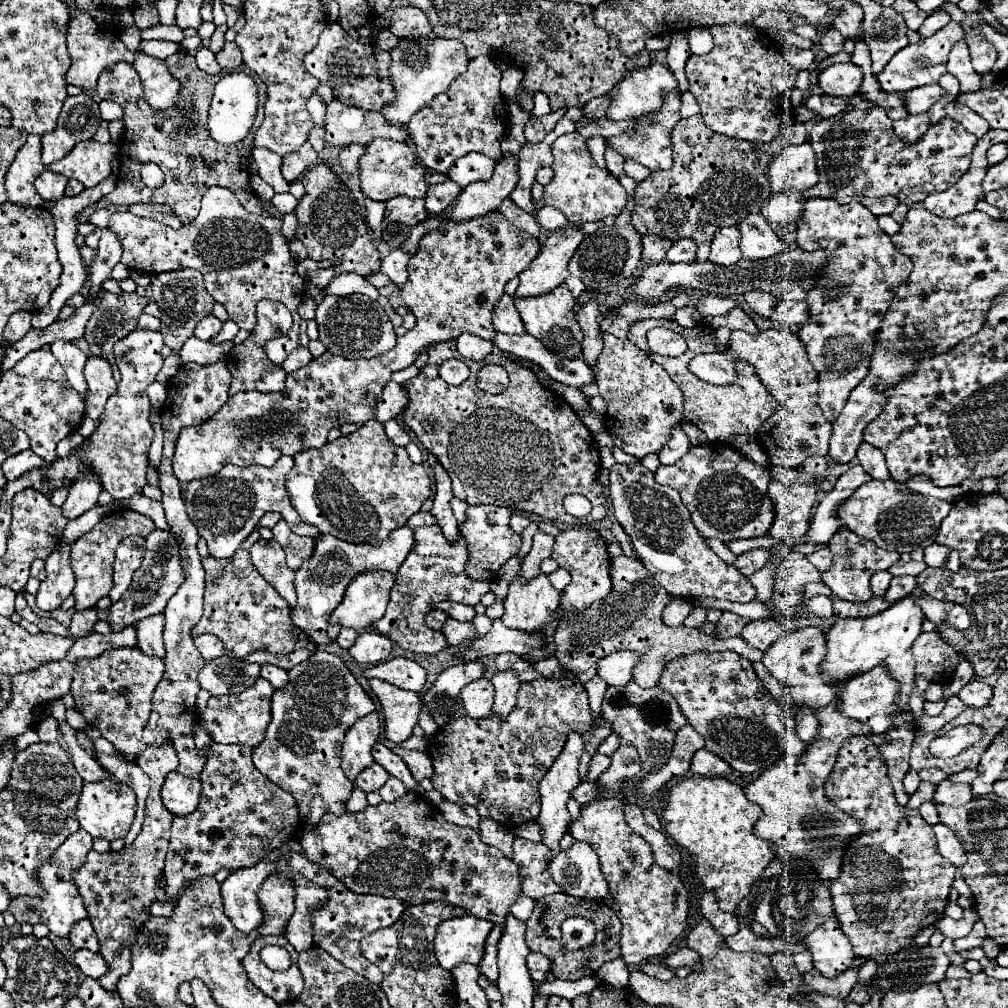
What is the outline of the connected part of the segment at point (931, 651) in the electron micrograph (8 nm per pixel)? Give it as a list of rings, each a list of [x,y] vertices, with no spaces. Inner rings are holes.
[[[936,631],[922,633],[912,647],[916,659],[916,675],[926,677],[936,683],[950,683],[956,665],[960,663],[960,655],[940,639]]]

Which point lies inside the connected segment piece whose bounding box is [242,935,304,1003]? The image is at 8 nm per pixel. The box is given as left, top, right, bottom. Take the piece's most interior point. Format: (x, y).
(281, 986)

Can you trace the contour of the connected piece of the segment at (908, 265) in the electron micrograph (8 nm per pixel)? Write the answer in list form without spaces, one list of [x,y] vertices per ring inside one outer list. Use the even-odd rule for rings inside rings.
[[[812,199],[804,203],[804,213],[798,219],[798,235],[796,245],[804,251],[824,249],[828,259],[822,265],[822,271],[818,273],[818,279],[810,289],[806,297],[806,305],[810,309],[810,317],[800,325],[798,337],[806,347],[808,359],[818,371],[818,405],[824,411],[824,415],[834,421],[838,413],[842,411],[842,405],[846,405],[850,397],[850,389],[866,377],[870,369],[870,357],[874,351],[874,329],[880,327],[882,317],[886,309],[890,307],[890,301],[894,299],[896,289],[906,281],[906,277],[912,271],[912,261],[898,253],[896,247],[890,243],[890,237],[878,227],[878,219],[860,203],[852,201],[848,205],[840,205],[834,199]]]

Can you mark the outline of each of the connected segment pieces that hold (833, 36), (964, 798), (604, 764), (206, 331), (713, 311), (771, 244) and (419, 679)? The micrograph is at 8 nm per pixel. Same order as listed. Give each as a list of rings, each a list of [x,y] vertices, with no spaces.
[[[828,29],[822,37],[820,37],[820,47],[828,53],[828,55],[834,55],[838,51],[844,49],[844,37],[836,31],[836,29]]]
[[[948,779],[942,781],[934,793],[934,803],[938,805],[966,805],[972,799],[970,785],[964,783],[950,783]]]
[[[596,753],[590,761],[590,773],[588,773],[588,781],[596,781],[608,767],[610,767],[610,757],[608,755],[600,755]]]
[[[208,315],[208,317],[204,317],[204,319],[198,323],[198,327],[194,329],[194,337],[208,341],[208,339],[212,339],[212,337],[218,335],[220,327],[222,327],[222,321],[216,319],[214,315]]]
[[[704,295],[702,305],[698,305],[698,313],[702,317],[714,317],[714,315],[724,315],[730,309],[736,307],[736,301],[730,297],[714,297],[714,295]]]
[[[760,213],[740,221],[738,229],[742,233],[740,249],[744,259],[764,259],[764,257],[778,255],[786,249],[782,239],[770,229],[770,225]]]
[[[404,657],[368,667],[368,669],[364,669],[362,675],[366,679],[378,677],[386,683],[392,683],[392,685],[396,685],[400,689],[408,689],[408,691],[420,691],[426,683],[426,671],[418,663],[404,659]]]

